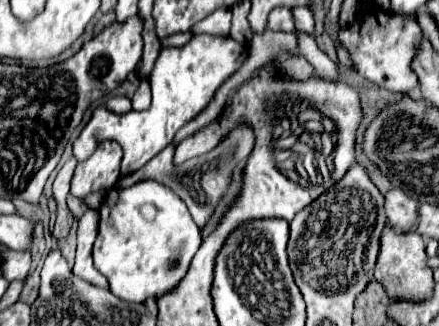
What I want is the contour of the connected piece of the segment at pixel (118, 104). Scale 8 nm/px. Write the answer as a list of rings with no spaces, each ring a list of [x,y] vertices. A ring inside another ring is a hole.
[[[109,97],[107,103],[109,101],[111,101],[111,107],[107,107],[107,109],[111,109],[113,113],[129,113],[131,111],[131,99],[127,99],[127,97]]]

